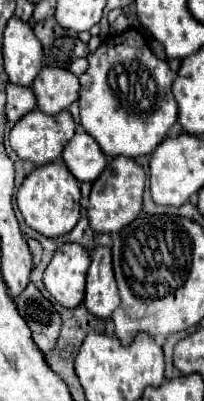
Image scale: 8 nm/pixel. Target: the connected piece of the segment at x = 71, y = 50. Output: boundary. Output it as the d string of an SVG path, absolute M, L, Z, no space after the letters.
M40 20L34 26L38 40L44 46L44 64L70 68L72 60L88 54L88 46L82 44L74 30L64 30L56 24L56 20Z

